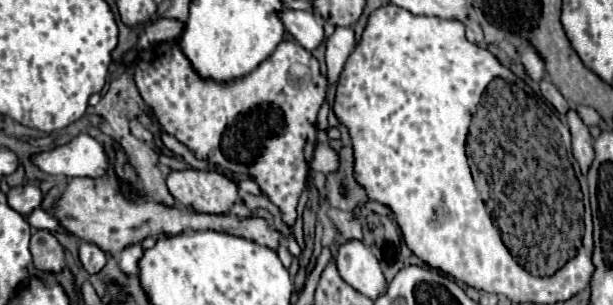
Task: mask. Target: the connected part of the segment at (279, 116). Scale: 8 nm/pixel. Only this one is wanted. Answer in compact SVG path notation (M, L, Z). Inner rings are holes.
M281 41L273 55L255 71L229 83L201 79L177 43L159 43L147 51L139 51L133 67L139 93L147 107L153 109L163 131L181 141L197 159L205 159L233 173L249 173L261 191L279 207L283 221L289 227L295 223L297 199L305 189L309 163L317 145L317 111L327 95L327 79L319 73L319 63L309 51L295 41Z

